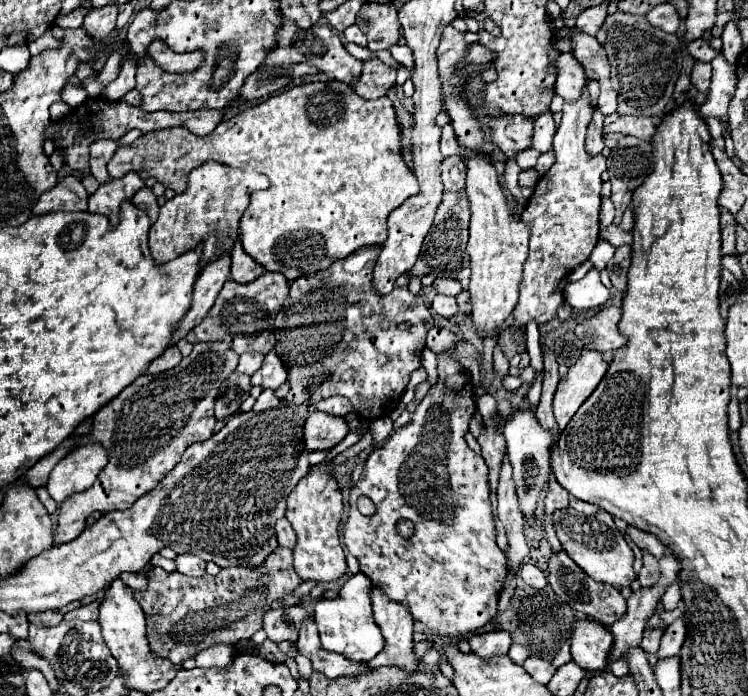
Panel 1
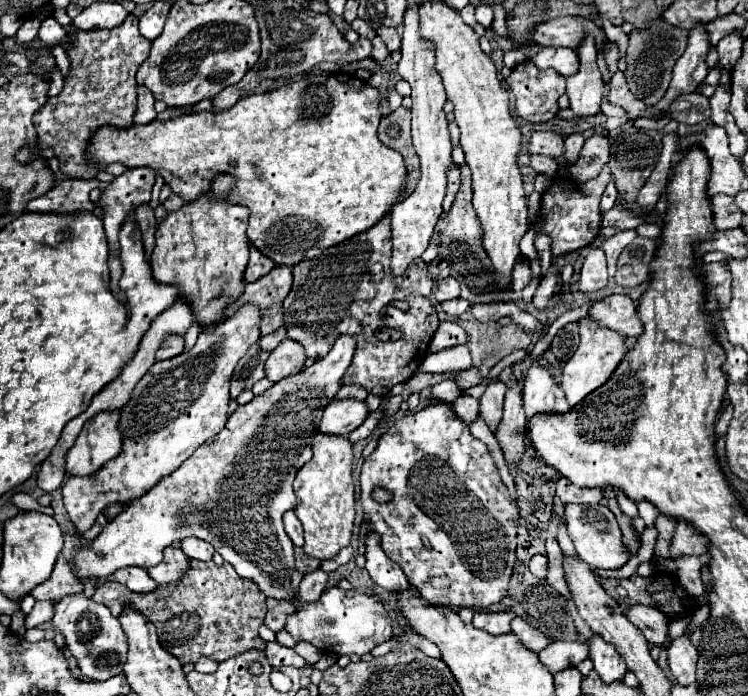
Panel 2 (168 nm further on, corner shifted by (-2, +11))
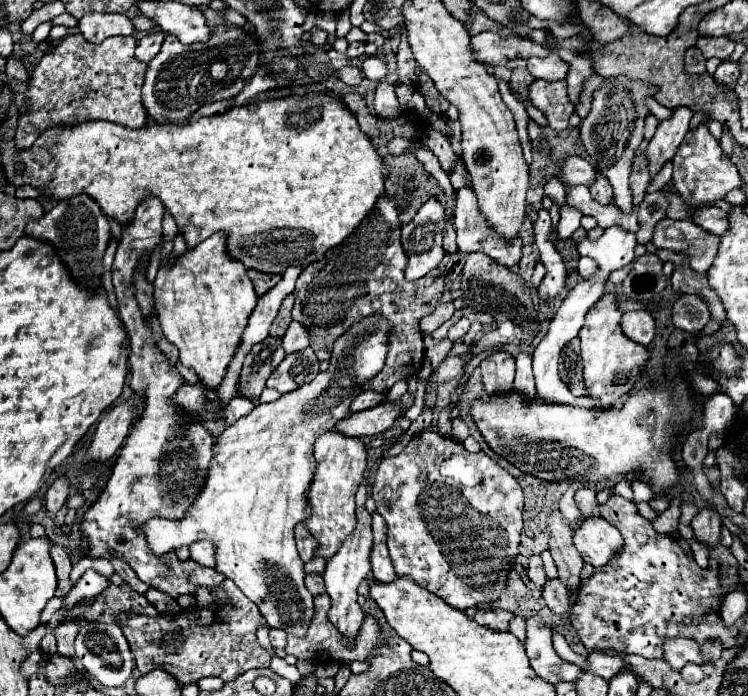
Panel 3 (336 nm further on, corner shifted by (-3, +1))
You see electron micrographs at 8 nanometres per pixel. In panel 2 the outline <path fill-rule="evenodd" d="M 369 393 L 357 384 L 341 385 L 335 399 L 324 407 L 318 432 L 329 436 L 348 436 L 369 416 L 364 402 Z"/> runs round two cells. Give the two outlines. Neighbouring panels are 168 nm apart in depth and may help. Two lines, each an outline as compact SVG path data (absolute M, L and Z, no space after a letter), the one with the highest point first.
M357 384L341 385L338 392L336 392L335 399L354 399L365 401L366 396L368 395L368 391L362 388L362 386L357 386Z
M333 399L324 407L318 432L329 436L348 436L369 416L369 408L361 400Z

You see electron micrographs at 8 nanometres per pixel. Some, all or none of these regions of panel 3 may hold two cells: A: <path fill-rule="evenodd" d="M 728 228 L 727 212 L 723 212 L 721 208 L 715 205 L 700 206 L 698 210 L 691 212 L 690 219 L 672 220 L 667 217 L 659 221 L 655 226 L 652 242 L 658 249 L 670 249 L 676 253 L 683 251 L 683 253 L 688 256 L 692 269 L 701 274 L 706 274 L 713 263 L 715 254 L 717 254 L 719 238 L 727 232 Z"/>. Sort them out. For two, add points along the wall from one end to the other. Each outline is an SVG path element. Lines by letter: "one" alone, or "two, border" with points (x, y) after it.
A: two, border (690, 218), (709, 233), (719, 237)

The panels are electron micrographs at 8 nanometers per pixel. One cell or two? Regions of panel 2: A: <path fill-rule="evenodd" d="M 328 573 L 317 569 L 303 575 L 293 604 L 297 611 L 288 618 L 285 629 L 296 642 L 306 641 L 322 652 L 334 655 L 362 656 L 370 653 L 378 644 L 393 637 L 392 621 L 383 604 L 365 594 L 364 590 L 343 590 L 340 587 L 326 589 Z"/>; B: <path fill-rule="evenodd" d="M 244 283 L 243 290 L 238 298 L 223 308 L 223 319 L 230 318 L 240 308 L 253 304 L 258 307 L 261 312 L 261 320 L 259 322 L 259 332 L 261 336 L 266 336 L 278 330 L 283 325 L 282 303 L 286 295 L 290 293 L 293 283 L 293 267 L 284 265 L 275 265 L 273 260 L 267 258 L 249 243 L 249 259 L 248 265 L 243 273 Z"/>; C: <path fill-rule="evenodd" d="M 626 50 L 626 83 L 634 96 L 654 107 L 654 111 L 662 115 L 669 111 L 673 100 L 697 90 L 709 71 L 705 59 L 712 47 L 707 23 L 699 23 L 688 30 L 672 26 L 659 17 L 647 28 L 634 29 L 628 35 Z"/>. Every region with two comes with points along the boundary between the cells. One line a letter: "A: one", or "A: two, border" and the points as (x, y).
A: two, border (325, 588), (314, 601), (297, 606)
B: two, border (275, 265), (270, 271), (253, 281), (245, 281)
C: two, border (688, 30), (685, 49), (673, 66), (665, 93), (654, 106)

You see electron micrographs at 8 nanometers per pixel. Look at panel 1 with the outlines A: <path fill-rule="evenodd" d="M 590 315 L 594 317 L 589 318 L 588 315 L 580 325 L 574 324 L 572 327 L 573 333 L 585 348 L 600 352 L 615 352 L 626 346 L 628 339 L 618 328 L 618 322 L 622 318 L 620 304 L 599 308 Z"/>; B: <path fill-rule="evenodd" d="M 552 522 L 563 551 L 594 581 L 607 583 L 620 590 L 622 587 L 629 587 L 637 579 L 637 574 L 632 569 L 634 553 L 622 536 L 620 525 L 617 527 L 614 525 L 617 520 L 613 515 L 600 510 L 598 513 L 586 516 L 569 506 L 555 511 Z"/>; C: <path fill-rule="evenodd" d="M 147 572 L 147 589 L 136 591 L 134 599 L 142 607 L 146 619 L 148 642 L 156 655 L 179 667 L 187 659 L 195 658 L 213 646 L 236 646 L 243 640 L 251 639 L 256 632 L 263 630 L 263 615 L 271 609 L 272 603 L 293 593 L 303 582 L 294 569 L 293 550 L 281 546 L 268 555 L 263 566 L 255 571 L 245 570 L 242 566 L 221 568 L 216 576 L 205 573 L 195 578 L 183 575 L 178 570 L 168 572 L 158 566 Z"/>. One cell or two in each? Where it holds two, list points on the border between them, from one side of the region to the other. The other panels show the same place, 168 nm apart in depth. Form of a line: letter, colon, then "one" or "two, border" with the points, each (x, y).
A: one
B: one
C: one

